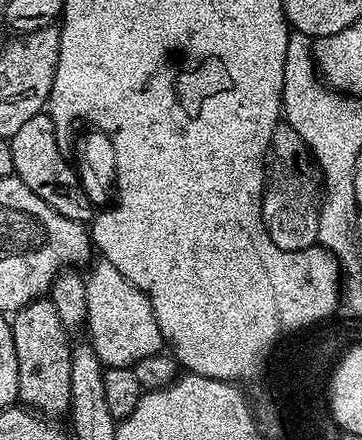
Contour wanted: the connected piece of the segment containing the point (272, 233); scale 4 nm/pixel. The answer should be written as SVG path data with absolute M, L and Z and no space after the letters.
M280 121L273 130L271 156L276 157L278 169L269 180L267 189L263 192L262 220L272 243L284 252L300 252L317 244L319 225L318 201L316 189L310 185L298 165L300 155L305 154L306 148L301 137L285 121Z

